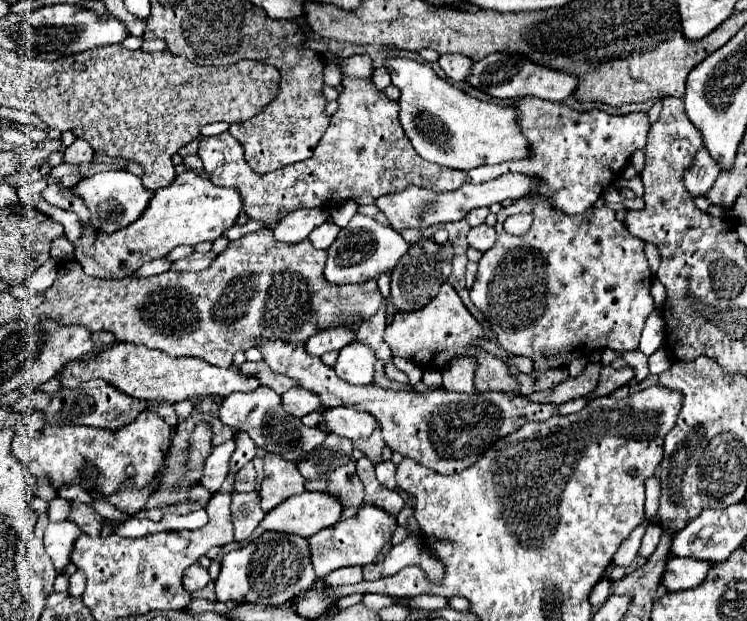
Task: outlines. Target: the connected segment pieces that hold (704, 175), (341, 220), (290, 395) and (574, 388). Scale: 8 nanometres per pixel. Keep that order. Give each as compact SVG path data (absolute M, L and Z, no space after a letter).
M701 148L695 154L693 164L685 170L683 184L685 184L685 190L697 198L697 196L705 196L709 192L709 188L713 186L717 176L719 176L717 164L713 164L713 158L709 156L709 152L705 152L705 148Z
M345 200L345 202L339 202L331 208L331 218L333 222L337 222L341 228L345 228L349 224L349 220L357 214L357 204L355 200Z
M291 388L289 392L285 392L285 394L281 396L281 404L283 404L283 408L285 408L291 416L303 418L305 414L313 412L315 408L319 408L321 400L317 398L317 394L307 392L305 388Z
M587 362L581 376L569 378L569 380L561 382L557 388L547 390L547 392L533 392L527 398L531 402L541 402L541 404L547 404L547 402L549 404L563 404L563 402L587 396L597 386L597 382L599 382L599 364Z

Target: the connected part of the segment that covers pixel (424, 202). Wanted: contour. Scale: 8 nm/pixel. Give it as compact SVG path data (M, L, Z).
M505 174L505 176L499 176L497 180L483 182L483 184L465 182L461 188L457 188L453 192L437 192L437 190L431 190L431 188L421 188L421 186L411 184L401 192L379 196L375 200L375 206L385 214L391 228L401 232L401 230L407 230L407 228L427 228L427 226L435 226L435 224L463 220L467 216L467 212L473 210L473 208L491 206L495 202L503 202L507 198L519 200L533 186L535 186L535 180L529 178L529 176L521 176L521 174Z

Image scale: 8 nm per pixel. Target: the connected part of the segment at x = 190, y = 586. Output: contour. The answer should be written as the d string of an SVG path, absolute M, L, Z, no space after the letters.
M193 564L193 566L191 566L189 570L185 570L185 574L183 574L183 586L185 586L187 592L195 592L195 590L207 586L209 580L211 580L211 578L209 578L209 572L207 572L201 564Z

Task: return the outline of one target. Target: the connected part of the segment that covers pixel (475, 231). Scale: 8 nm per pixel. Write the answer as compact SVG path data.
M487 224L475 226L475 228L471 228L467 240L469 240L469 246L485 252L495 244L495 230L491 226L487 226Z

